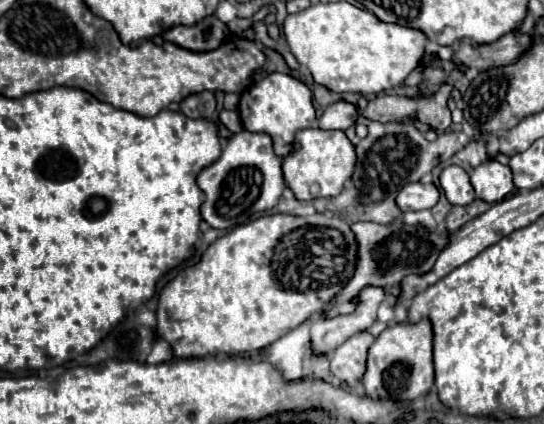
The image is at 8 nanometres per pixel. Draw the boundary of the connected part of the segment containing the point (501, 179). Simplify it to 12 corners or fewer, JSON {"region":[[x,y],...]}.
{"region":[[497,161],[471,173],[477,199],[497,203],[515,191],[511,169]]}

